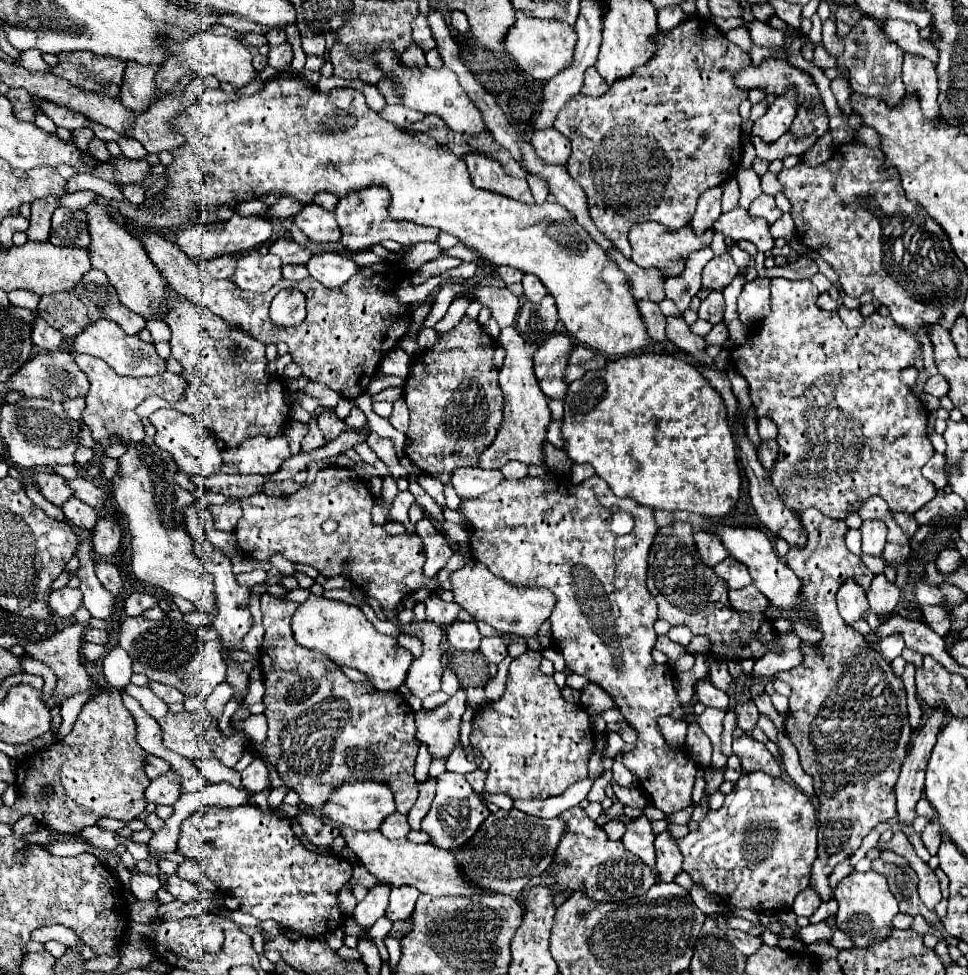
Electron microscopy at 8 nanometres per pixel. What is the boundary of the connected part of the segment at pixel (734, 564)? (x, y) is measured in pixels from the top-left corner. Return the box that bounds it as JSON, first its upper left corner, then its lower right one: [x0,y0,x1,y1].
[715,556,751,590]

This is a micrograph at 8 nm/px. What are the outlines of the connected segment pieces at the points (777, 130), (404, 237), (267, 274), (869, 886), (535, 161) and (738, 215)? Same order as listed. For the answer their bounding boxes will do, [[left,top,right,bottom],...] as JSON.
[[751,88,797,144],[335,186,413,252],[231,250,281,294],[833,870,899,948],[521,140,615,252],[715,206,775,252]]

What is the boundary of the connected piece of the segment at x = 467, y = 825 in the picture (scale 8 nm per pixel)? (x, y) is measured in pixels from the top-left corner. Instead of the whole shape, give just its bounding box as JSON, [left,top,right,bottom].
[421,772,491,850]

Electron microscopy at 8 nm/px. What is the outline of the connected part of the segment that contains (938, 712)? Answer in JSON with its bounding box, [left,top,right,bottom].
[895,708,947,822]

